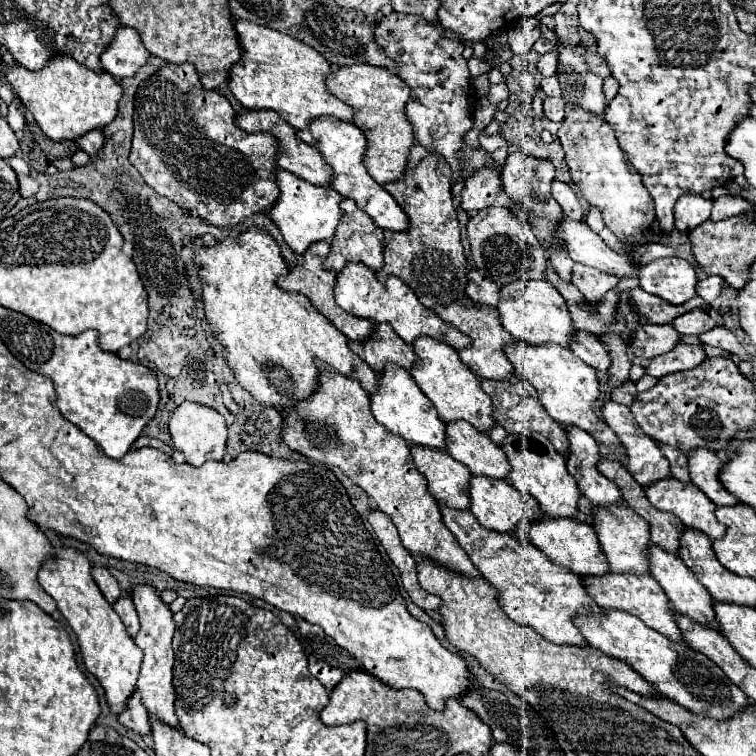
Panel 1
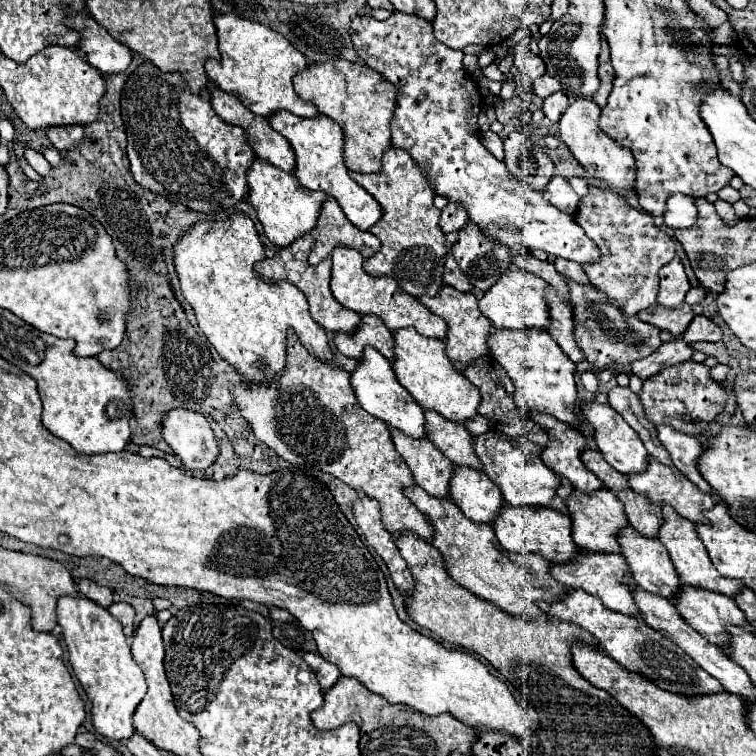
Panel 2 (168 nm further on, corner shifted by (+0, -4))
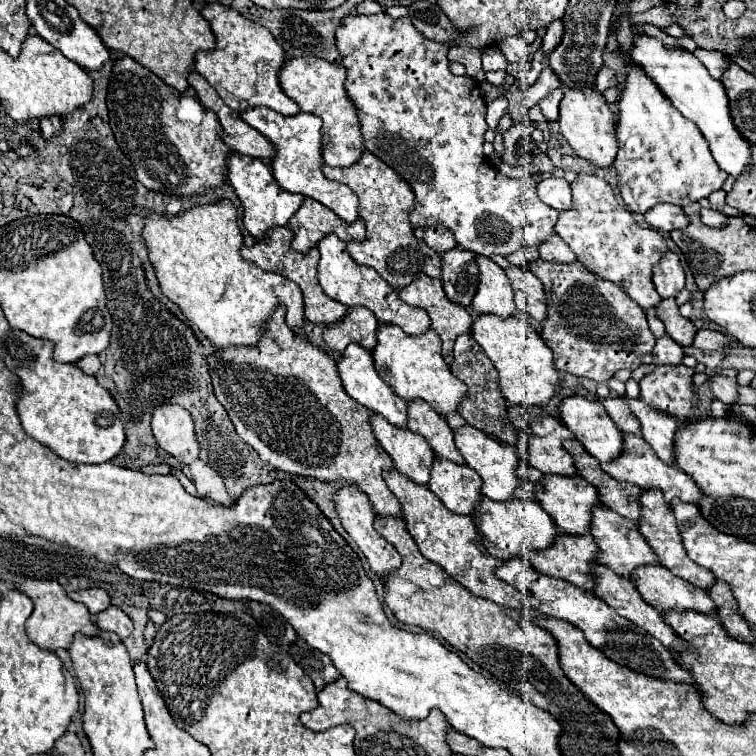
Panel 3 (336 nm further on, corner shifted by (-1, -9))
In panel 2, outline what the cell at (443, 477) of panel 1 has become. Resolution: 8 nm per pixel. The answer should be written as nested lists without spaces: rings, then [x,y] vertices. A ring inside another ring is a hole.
[[[389,431],[397,453],[411,469],[415,485],[423,487],[429,495],[447,497],[449,479],[453,475],[453,463],[427,437],[411,439],[407,435],[401,435],[401,431]]]

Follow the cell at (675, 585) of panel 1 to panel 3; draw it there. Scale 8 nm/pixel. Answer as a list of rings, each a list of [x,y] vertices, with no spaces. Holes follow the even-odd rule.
[[[596,508],[594,516],[592,516],[592,530],[590,530],[594,542],[600,548],[600,556],[598,562],[608,566],[610,570],[614,570],[618,576],[632,580],[632,572],[646,566],[646,564],[656,564],[658,562],[658,554],[642,540],[642,534],[638,532],[638,526],[628,520],[618,516],[616,512],[612,512],[610,508]]]

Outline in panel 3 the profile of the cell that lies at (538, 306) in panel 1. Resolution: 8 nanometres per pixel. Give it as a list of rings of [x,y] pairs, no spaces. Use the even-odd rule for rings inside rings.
[[[478,256],[480,284],[472,300],[472,310],[476,316],[494,314],[500,318],[510,318],[518,312],[514,302],[514,288],[506,272],[494,264],[490,258]]]

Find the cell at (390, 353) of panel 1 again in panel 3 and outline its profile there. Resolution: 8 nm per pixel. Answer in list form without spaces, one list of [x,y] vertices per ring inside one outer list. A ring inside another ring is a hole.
[[[350,308],[346,318],[338,324],[330,324],[324,328],[324,342],[334,352],[344,352],[350,342],[364,346],[366,350],[374,350],[378,338],[378,320],[366,308]]]

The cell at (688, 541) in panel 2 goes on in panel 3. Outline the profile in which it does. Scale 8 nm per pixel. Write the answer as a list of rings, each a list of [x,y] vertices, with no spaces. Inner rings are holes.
[[[650,488],[650,490],[644,490],[642,496],[638,498],[638,502],[642,504],[642,518],[640,518],[640,524],[638,524],[638,530],[640,534],[648,540],[648,544],[654,548],[654,552],[658,554],[660,558],[660,564],[666,566],[672,574],[684,578],[686,582],[698,586],[698,588],[712,588],[716,578],[710,570],[694,564],[688,556],[686,556],[686,548],[682,544],[682,538],[680,538],[680,532],[678,532],[678,526],[676,526],[676,520],[674,520],[674,510],[670,508],[670,504],[664,500],[662,492],[658,488]]]

